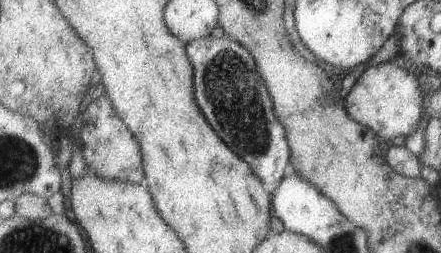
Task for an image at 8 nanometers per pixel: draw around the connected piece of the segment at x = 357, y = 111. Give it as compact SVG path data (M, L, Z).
M399 60L380 62L370 66L358 78L356 85L345 98L348 115L360 125L374 131L378 137L392 141L394 137L412 135L424 117L424 95L418 81L418 71Z

